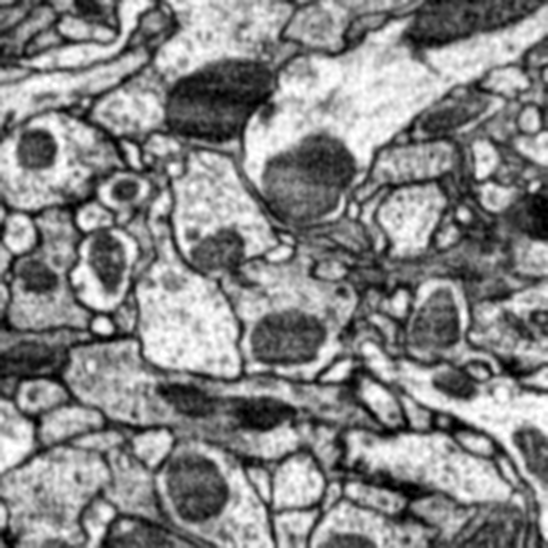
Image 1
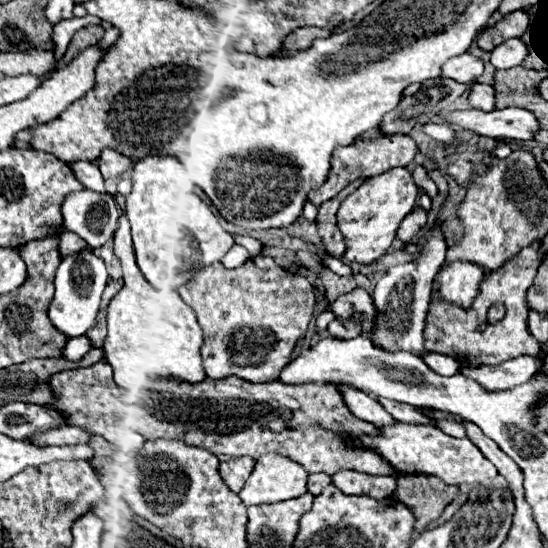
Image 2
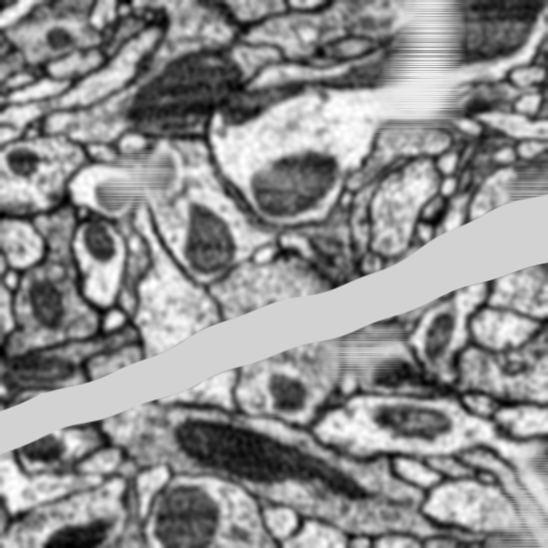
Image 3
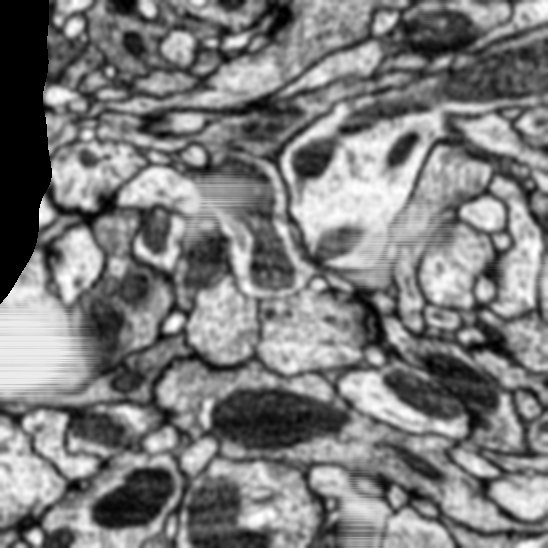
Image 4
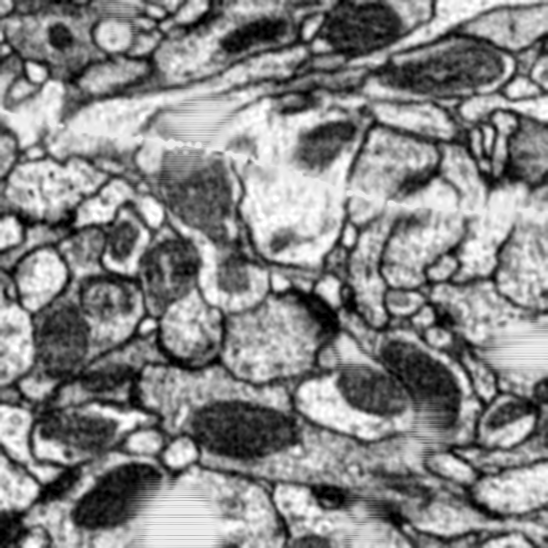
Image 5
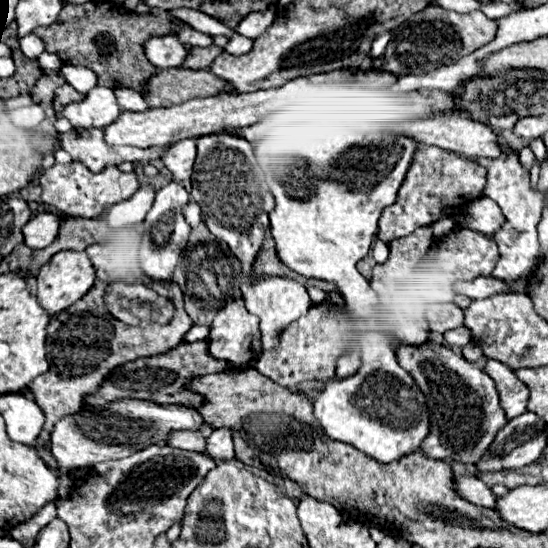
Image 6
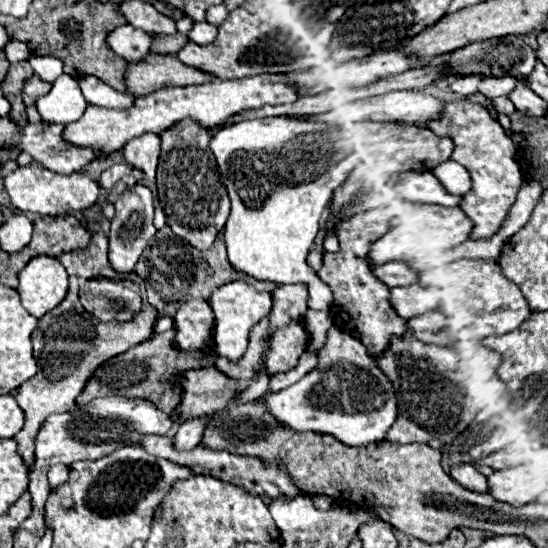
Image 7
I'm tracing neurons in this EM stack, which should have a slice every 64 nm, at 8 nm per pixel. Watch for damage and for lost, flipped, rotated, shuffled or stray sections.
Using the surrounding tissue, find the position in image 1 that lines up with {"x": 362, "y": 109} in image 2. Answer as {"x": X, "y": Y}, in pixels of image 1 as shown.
{"x": 408, "y": 104}

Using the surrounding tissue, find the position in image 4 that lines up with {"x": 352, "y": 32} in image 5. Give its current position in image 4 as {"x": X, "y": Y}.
{"x": 431, "y": 33}

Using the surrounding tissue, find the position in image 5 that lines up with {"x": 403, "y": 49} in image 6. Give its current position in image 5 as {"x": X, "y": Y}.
{"x": 341, "y": 32}

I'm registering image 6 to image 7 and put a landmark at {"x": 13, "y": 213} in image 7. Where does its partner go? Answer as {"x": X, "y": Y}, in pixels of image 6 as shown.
{"x": 45, "y": 210}

